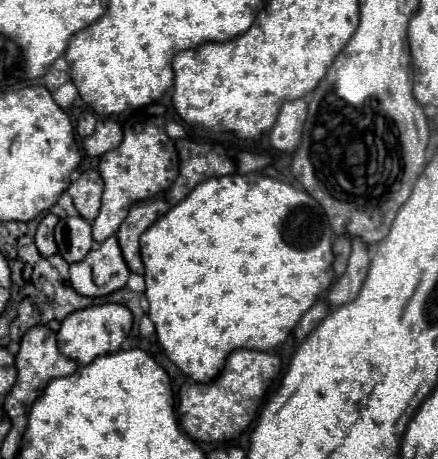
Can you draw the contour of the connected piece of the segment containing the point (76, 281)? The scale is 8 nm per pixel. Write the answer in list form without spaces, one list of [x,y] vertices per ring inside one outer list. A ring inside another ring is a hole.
[[[109,237],[97,249],[91,249],[85,259],[69,269],[71,287],[87,297],[103,297],[127,285],[129,267],[121,257],[117,237]]]

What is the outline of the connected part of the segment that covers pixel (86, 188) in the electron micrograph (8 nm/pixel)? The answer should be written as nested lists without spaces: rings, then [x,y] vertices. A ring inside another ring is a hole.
[[[91,169],[81,173],[81,177],[75,179],[67,191],[73,197],[75,209],[79,211],[81,217],[85,217],[87,221],[93,221],[99,215],[101,193],[103,193],[103,181],[99,171]]]

